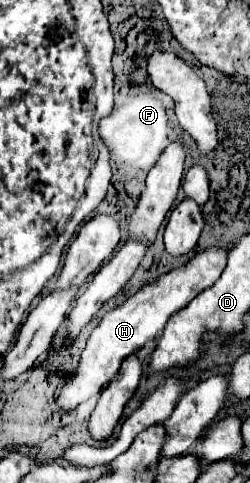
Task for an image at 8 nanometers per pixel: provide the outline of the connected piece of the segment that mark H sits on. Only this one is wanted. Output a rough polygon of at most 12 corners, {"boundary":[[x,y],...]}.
{"boundary":[[208,248],[108,312],[56,400],[104,390],[122,362],[218,280],[228,248]]}

